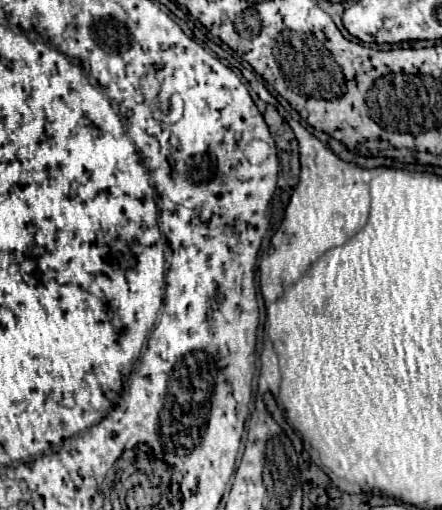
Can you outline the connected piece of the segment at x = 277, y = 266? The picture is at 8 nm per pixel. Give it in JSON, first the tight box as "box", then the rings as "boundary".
{"box":[259,119,369,303],"boundary":[[[287,119],[297,141],[301,155],[301,175],[285,217],[271,239],[269,249],[259,265],[259,289],[267,303],[281,297],[283,287],[297,281],[301,273],[325,251],[343,245],[357,235],[369,217],[369,171],[339,159],[325,143],[309,133],[299,121]]]}

